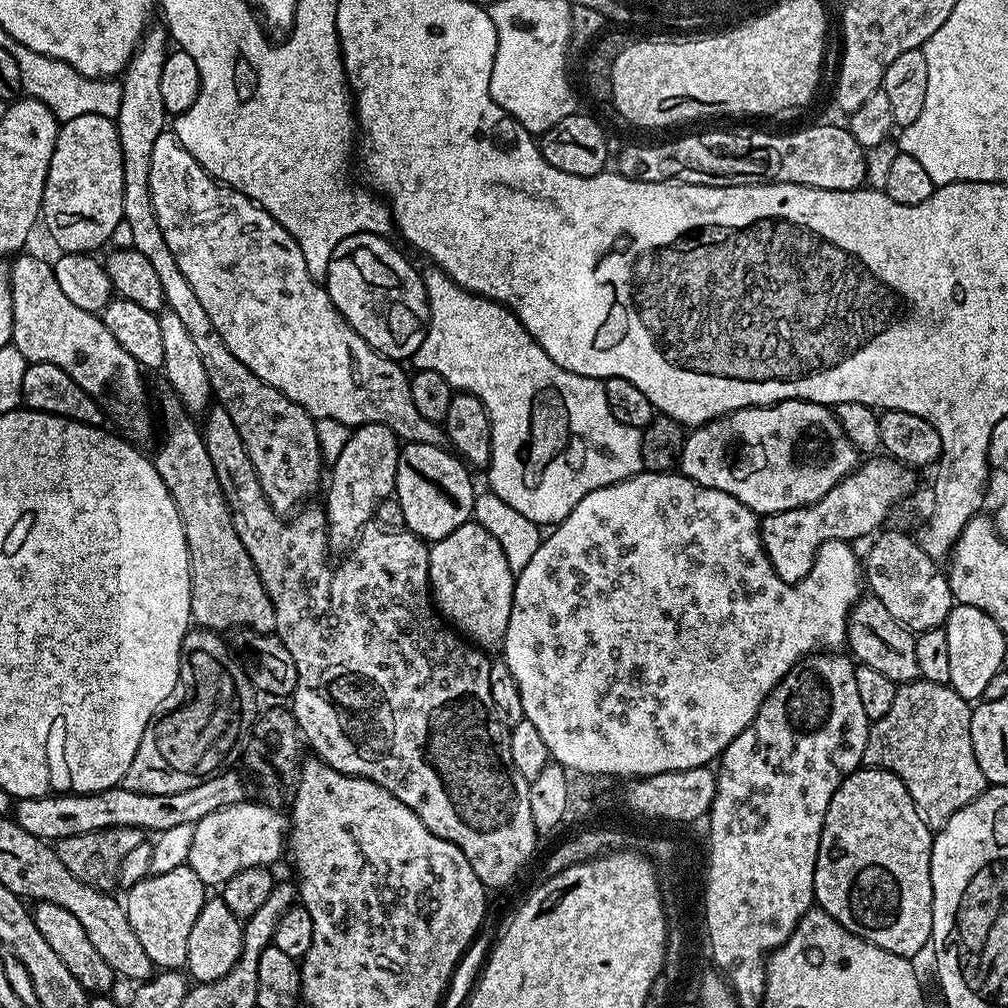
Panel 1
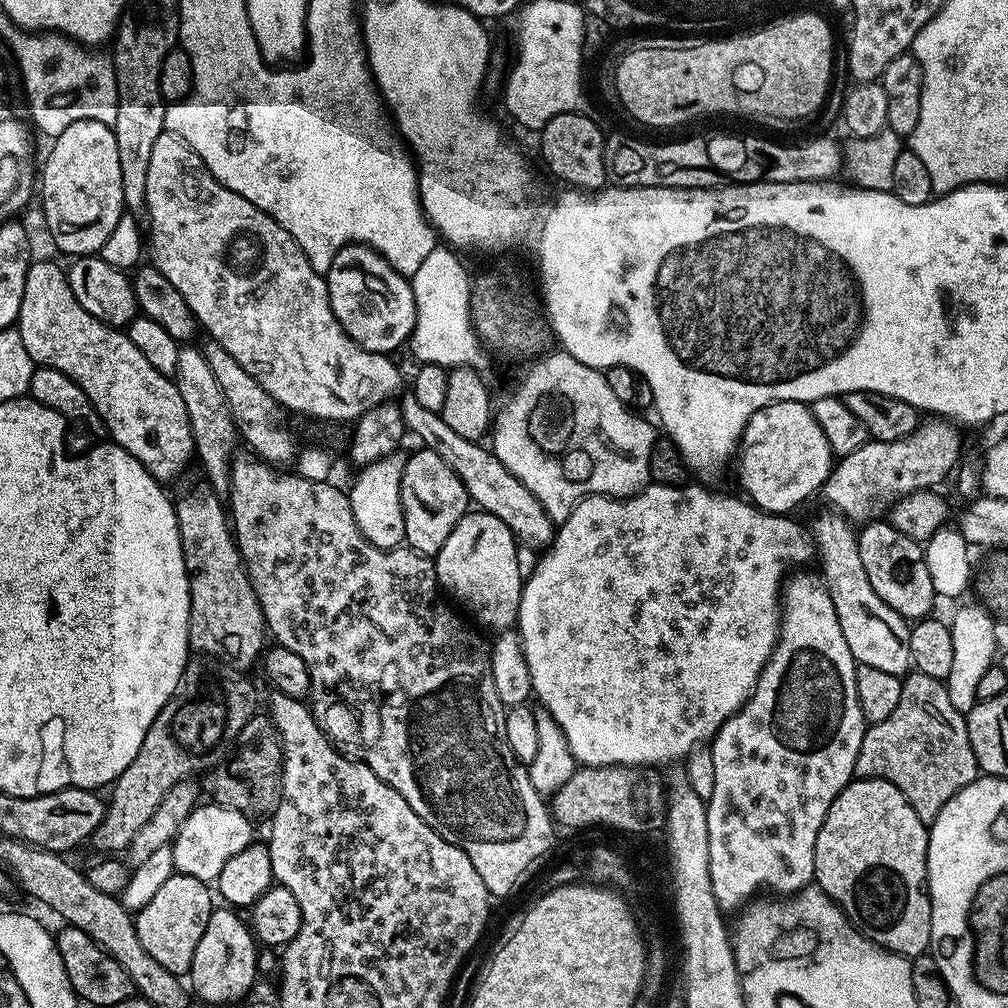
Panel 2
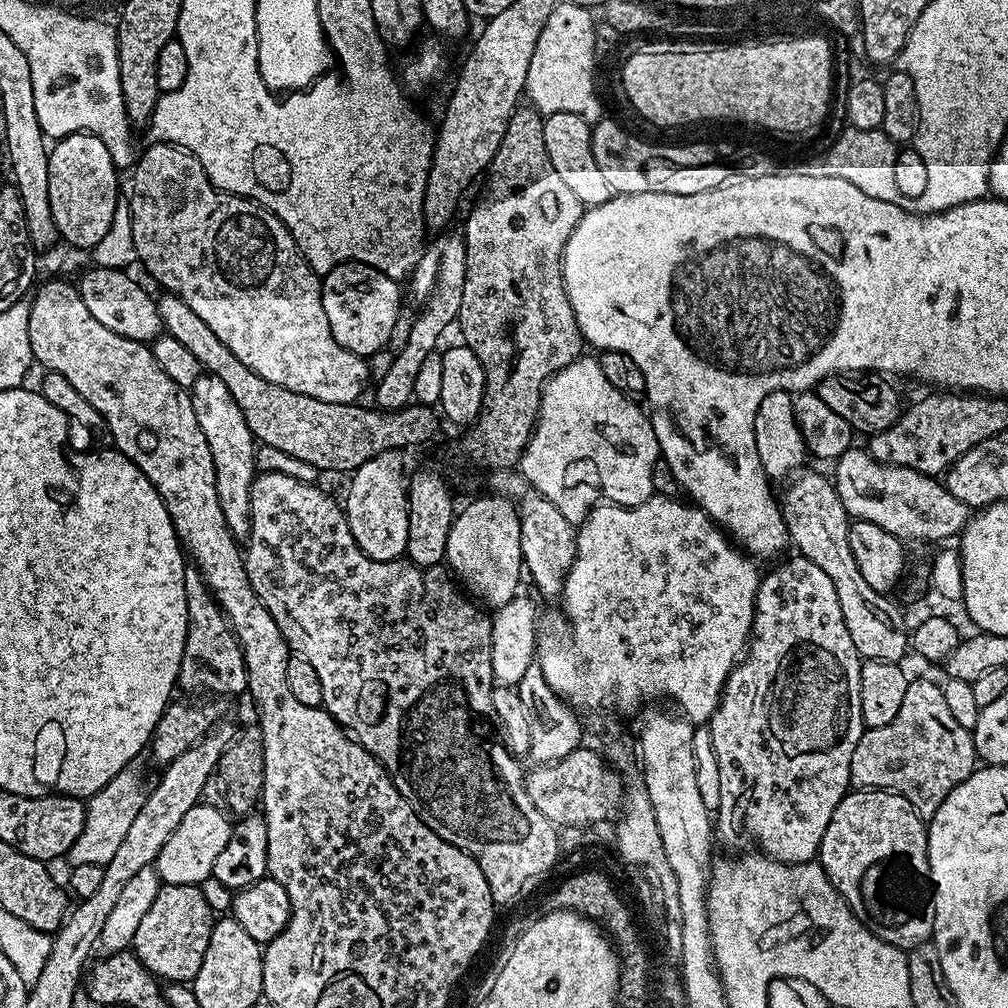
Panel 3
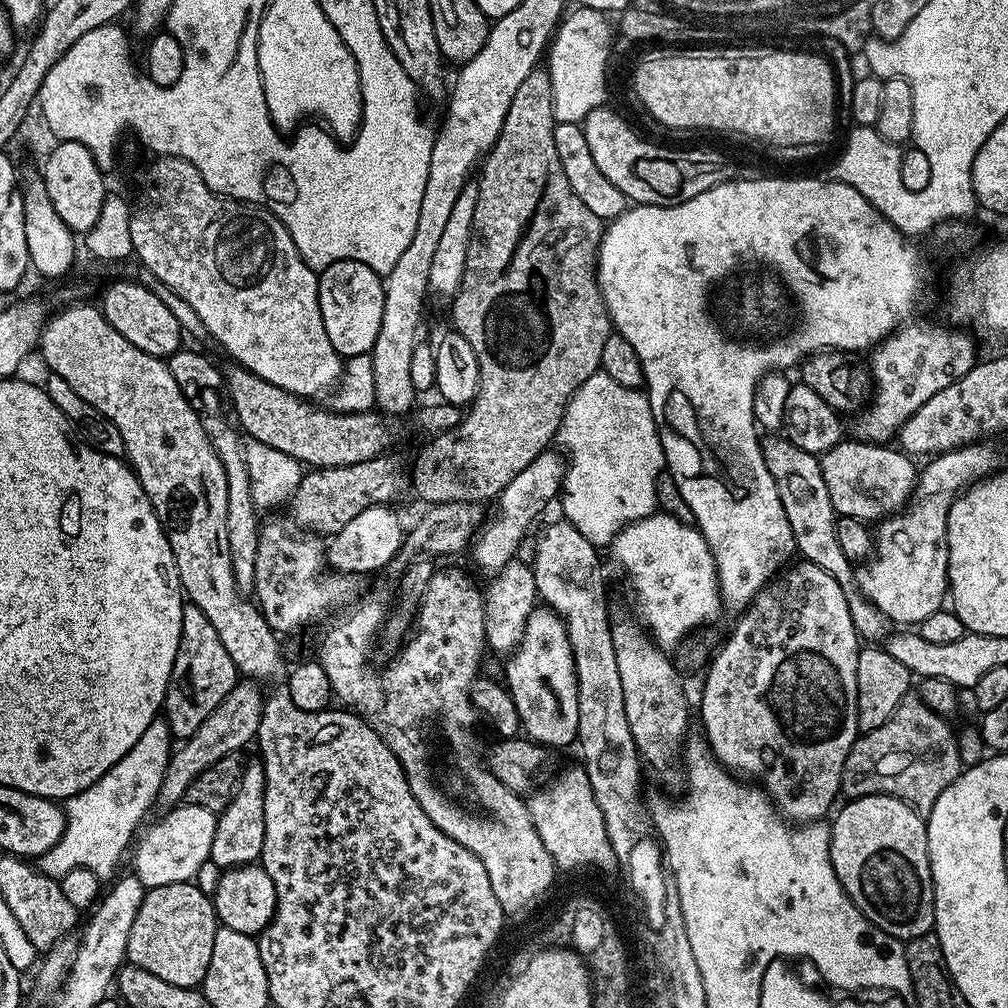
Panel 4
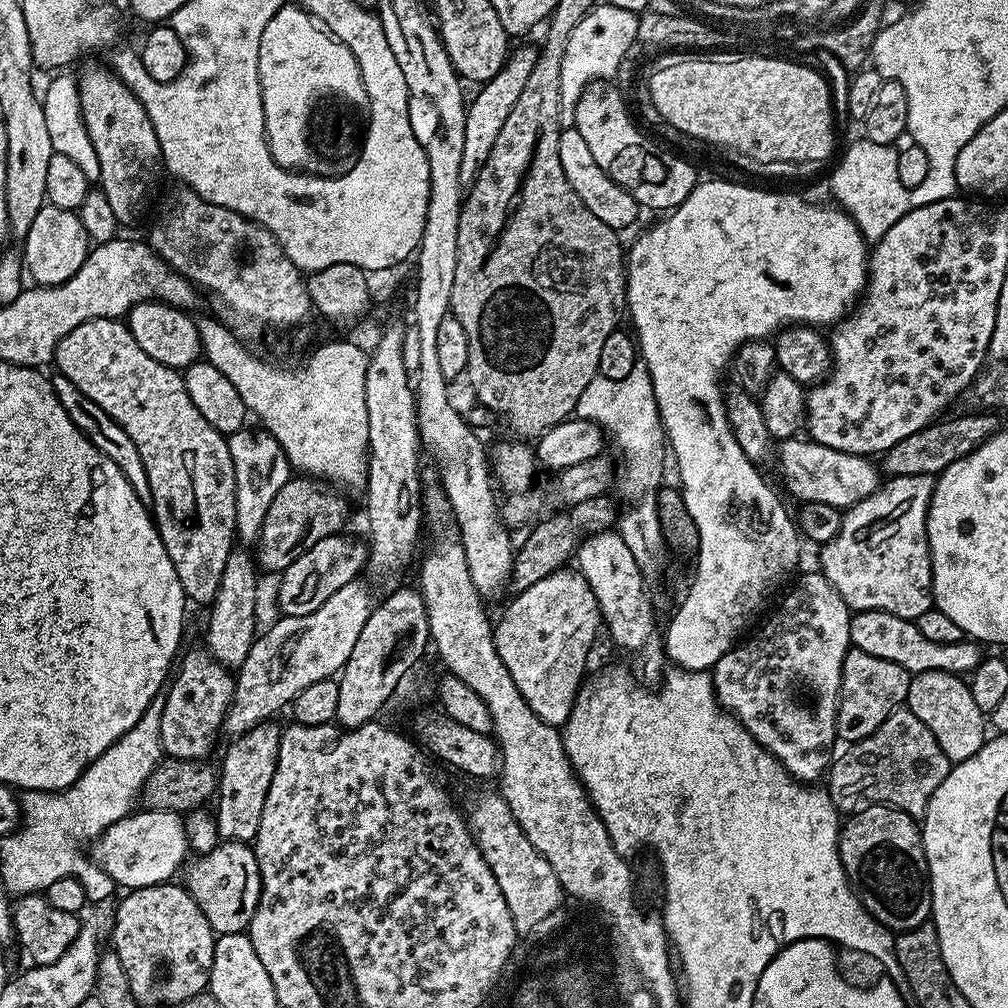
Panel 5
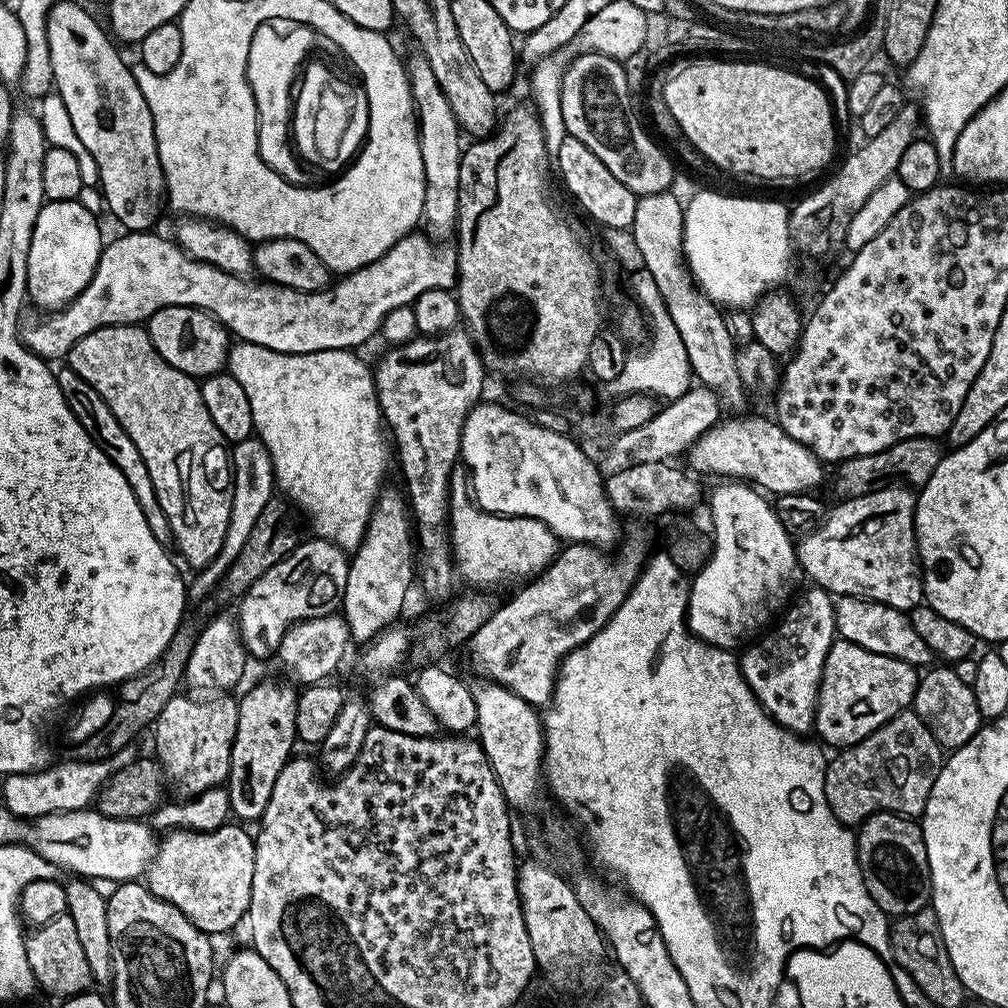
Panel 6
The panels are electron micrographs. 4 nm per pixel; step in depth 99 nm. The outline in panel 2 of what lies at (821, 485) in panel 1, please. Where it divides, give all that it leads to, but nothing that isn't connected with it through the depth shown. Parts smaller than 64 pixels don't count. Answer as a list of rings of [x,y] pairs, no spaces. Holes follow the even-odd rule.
[[[777,400],[775,404],[768,404],[765,408],[759,408],[751,418],[748,419],[748,424],[744,427],[744,432],[740,436],[738,443],[738,455],[735,457],[736,460],[736,472],[740,475],[740,484],[744,487],[743,495],[747,497],[751,503],[755,504],[756,507],[761,508],[763,512],[770,512],[773,514],[788,514],[799,506],[803,500],[808,500],[812,495],[819,493],[823,489],[826,478],[833,470],[834,460],[831,455],[825,454],[820,456],[820,451],[825,451],[826,445],[824,442],[824,435],[822,430],[818,426],[818,422],[814,418],[811,407],[805,401],[802,400]]]

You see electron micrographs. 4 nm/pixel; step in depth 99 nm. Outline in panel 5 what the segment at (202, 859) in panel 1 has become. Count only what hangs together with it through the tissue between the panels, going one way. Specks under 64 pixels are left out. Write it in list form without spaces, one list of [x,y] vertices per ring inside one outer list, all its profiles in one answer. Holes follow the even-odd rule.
[[[133,811],[101,833],[94,844],[94,860],[113,879],[114,884],[124,890],[169,883],[175,877],[172,875],[179,870],[180,863],[182,868],[184,855],[188,852],[188,832],[184,829],[184,820],[185,817],[178,812]]]

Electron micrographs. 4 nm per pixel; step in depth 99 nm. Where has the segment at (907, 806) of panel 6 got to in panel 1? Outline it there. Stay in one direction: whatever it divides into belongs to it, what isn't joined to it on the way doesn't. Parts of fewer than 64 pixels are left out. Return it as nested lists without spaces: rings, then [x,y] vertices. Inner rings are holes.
[[[909,680],[901,683],[894,694],[890,711],[881,720],[871,721],[863,763],[869,768],[881,768],[893,772],[906,786],[910,798],[916,803],[922,822],[933,830],[939,830],[974,798],[978,798],[989,787],[987,778],[974,758],[974,746],[970,738],[972,708],[969,701],[962,699],[953,688],[946,684],[935,684],[929,680]]]

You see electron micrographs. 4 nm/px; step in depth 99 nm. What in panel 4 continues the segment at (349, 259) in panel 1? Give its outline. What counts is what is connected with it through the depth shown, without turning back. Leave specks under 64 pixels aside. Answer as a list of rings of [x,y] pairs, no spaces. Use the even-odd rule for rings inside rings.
[[[339,260],[323,269],[318,279],[320,309],[324,311],[330,346],[334,346],[341,358],[371,353],[378,338],[378,326],[382,326],[384,282],[381,273],[357,260]]]

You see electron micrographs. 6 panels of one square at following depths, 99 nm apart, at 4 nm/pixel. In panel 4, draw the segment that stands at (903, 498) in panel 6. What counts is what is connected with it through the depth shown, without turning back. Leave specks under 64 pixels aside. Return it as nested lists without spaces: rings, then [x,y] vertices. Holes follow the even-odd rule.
[[[992,442],[963,444],[949,452],[931,457],[925,468],[919,469],[916,485],[907,504],[892,515],[885,516],[874,528],[874,551],[867,562],[854,572],[854,584],[859,595],[866,597],[874,607],[882,610],[896,626],[919,626],[922,618],[941,611],[948,596],[948,508],[964,489],[977,484],[992,473],[1001,471],[1004,456]]]

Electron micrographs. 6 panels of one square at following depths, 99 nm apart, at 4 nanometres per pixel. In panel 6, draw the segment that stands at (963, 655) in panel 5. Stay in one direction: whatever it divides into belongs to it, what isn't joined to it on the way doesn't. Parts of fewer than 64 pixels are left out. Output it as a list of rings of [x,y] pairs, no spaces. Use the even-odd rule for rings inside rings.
[[[841,596],[835,601],[835,605],[836,634],[839,639],[849,640],[854,642],[854,646],[862,646],[862,650],[886,654],[913,666],[928,666],[933,663],[930,646],[926,646],[918,630],[914,630],[911,615],[907,611],[877,600],[863,600],[861,596]]]

